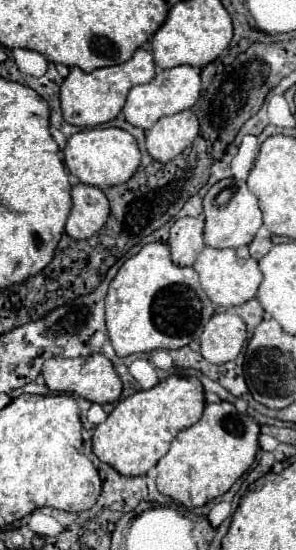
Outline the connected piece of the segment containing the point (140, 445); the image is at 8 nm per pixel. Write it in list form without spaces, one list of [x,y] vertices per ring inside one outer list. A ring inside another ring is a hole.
[[[171,375],[165,381],[161,381],[159,385],[155,385],[153,389],[139,391],[139,393],[135,393],[135,395],[119,401],[117,407],[107,417],[107,421],[103,421],[101,425],[97,425],[95,431],[93,431],[93,453],[101,461],[105,461],[113,469],[117,469],[121,475],[145,475],[169,451],[171,441],[183,429],[195,425],[201,419],[203,409],[205,409],[205,391],[203,391],[201,381],[197,377]]]

